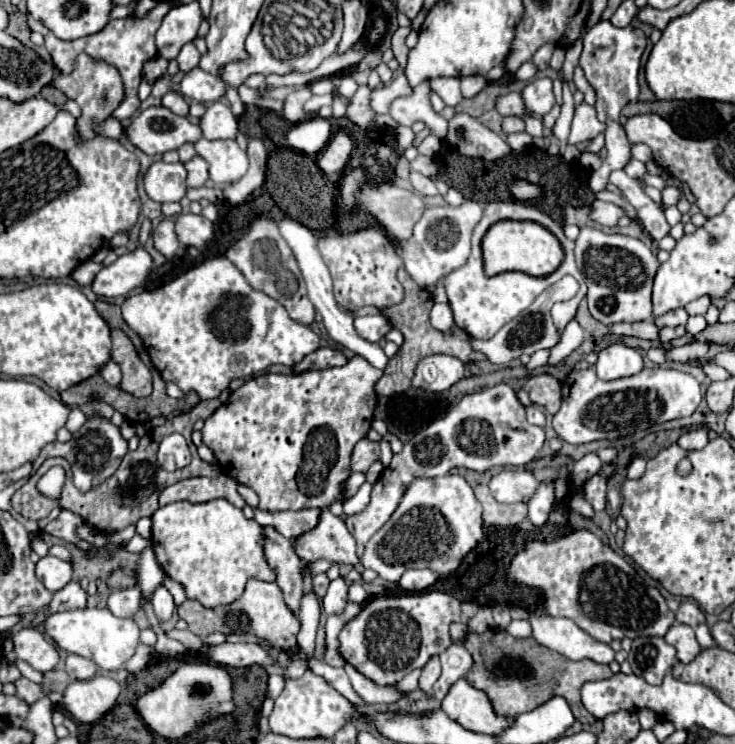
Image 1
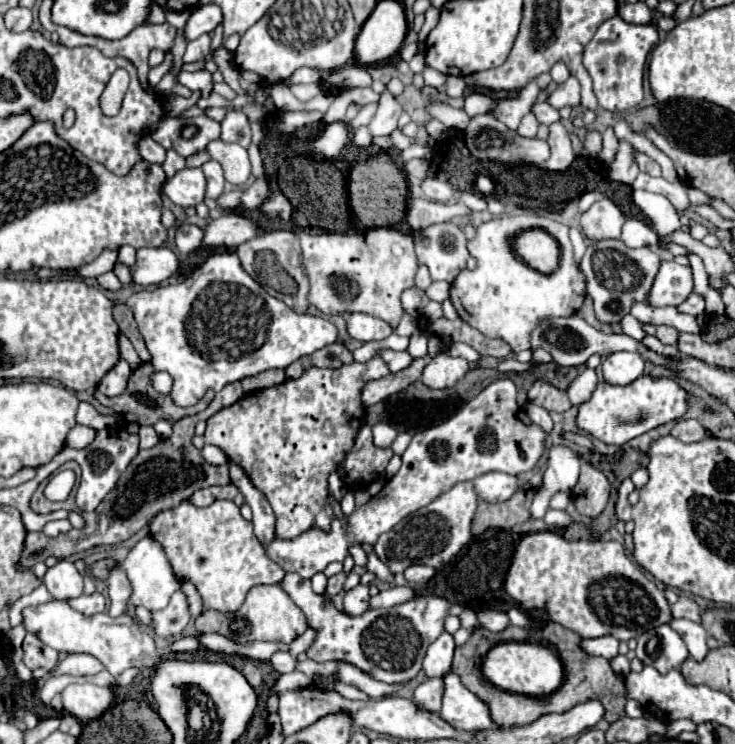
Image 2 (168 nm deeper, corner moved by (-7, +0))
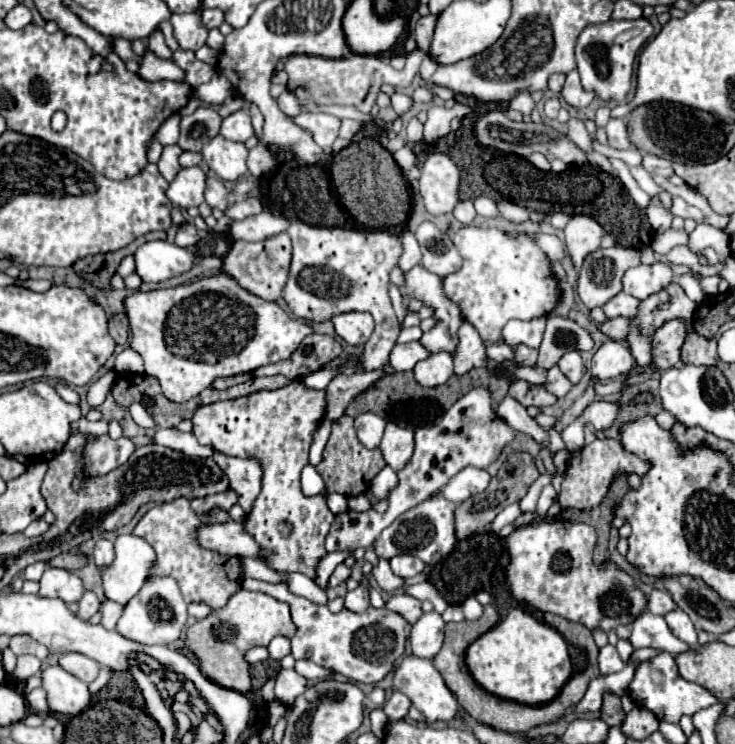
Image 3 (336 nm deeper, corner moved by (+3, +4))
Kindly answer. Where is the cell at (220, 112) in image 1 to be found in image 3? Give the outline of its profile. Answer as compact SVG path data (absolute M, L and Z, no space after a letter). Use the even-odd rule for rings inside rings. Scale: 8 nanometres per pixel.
M246 110L232 112L230 116L226 116L222 120L220 134L232 142L246 142L250 136L254 136L254 130L250 124L250 114Z

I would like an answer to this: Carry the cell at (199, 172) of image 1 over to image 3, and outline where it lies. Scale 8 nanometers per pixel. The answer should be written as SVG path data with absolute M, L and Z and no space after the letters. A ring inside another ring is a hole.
M202 162L200 168L202 168L202 170L206 172L206 176L208 176L208 178L206 178L206 192L204 192L206 202L208 202L212 208L224 210L224 208L228 206L228 200L230 200L228 190L224 188L224 184L222 184L222 180L220 180L218 176L210 174L210 168L208 168L206 162Z

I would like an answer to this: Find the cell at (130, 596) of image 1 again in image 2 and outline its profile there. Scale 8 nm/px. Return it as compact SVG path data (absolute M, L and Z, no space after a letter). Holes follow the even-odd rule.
M120 564L110 570L106 584L108 584L110 600L112 600L108 614L110 614L110 616L120 616L120 614L124 614L126 604L128 604L128 598L130 598L130 582L128 582L126 572L122 570Z

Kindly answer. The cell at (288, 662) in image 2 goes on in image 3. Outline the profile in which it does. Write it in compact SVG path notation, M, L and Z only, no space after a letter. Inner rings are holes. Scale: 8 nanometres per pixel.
M282 668L276 676L276 698L284 704L292 704L304 690L308 688L308 680L300 676L294 668Z

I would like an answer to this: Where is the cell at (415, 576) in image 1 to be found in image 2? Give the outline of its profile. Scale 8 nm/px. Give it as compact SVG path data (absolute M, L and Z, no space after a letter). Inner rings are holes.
M414 564L414 566L408 566L406 570L404 570L404 578L408 580L408 582L414 582L414 584L424 584L424 582L428 582L432 576L434 576L434 568L430 568L430 566L424 566L424 564Z

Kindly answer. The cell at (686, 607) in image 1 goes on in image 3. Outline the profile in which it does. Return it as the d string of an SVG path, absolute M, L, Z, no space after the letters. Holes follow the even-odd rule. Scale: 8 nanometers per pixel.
M652 590L648 594L648 610L652 614L668 614L668 612L674 612L678 610L672 596L668 592L662 592L662 590Z

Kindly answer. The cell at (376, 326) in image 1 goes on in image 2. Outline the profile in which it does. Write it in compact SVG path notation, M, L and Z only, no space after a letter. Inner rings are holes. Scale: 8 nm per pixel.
M360 312L358 314L350 314L346 324L348 324L350 338L360 340L360 342L382 340L382 338L392 334L392 328L384 320L380 320L376 316L370 316L370 314L360 314Z

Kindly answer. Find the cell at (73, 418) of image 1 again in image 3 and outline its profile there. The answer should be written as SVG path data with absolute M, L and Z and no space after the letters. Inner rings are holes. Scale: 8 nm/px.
M58 384L58 386L56 386L56 390L58 390L60 398L62 398L62 400L66 400L68 404L80 404L80 396L78 396L72 388L68 388L68 386L64 386L64 384Z

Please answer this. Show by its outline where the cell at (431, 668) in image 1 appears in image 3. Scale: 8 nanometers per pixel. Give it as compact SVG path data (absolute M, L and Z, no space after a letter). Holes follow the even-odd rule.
M438 612L424 614L414 626L410 634L410 646L414 656L434 660L444 642L444 620Z

